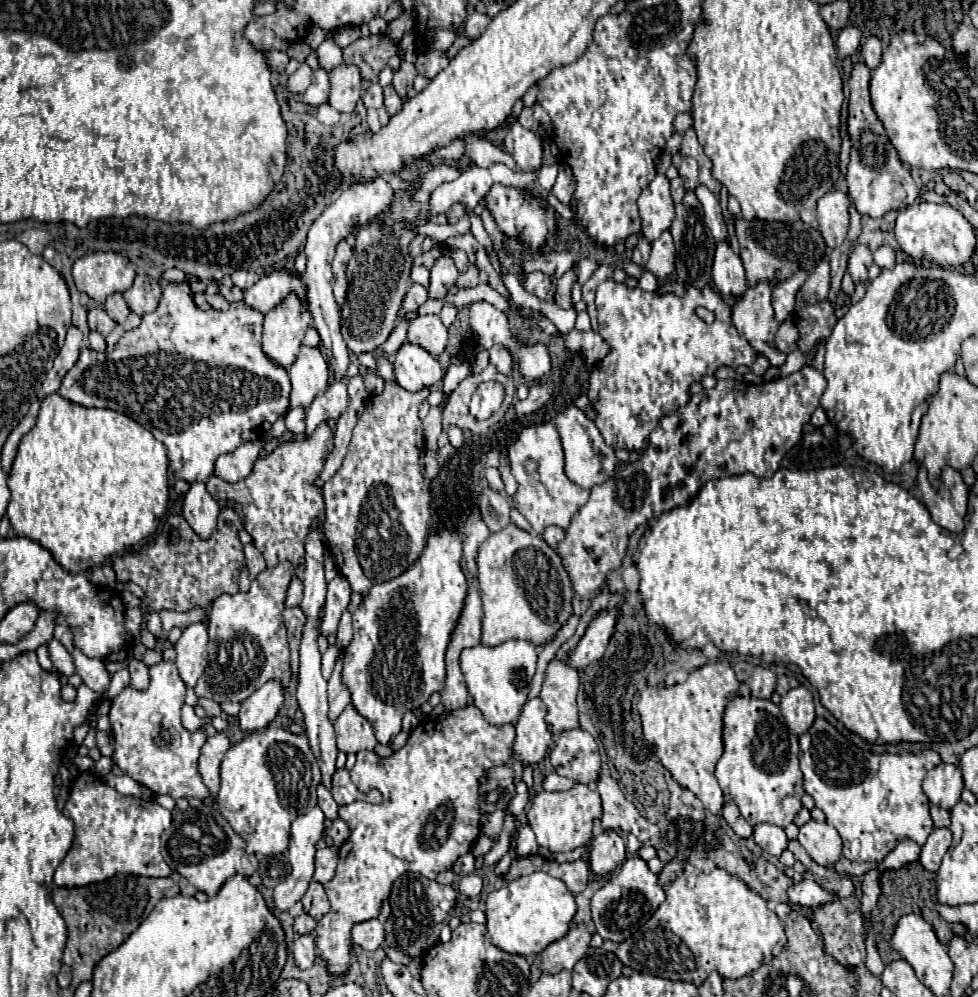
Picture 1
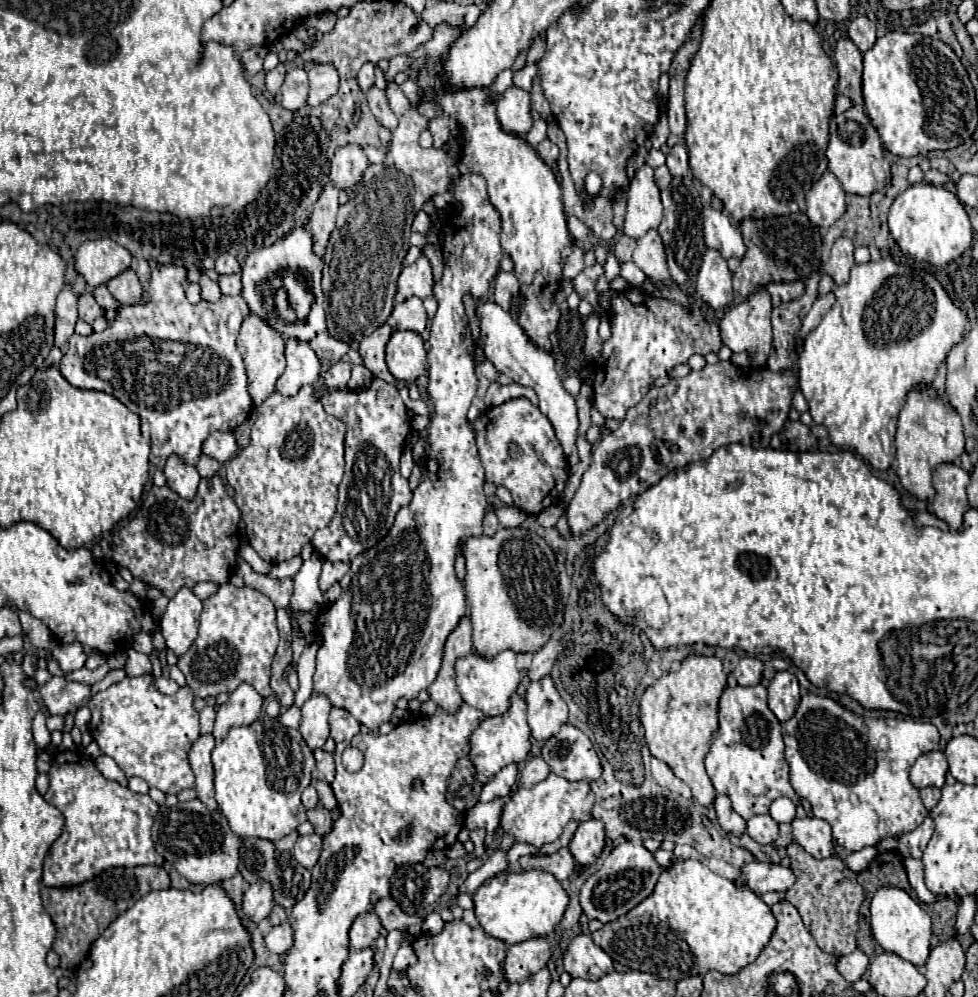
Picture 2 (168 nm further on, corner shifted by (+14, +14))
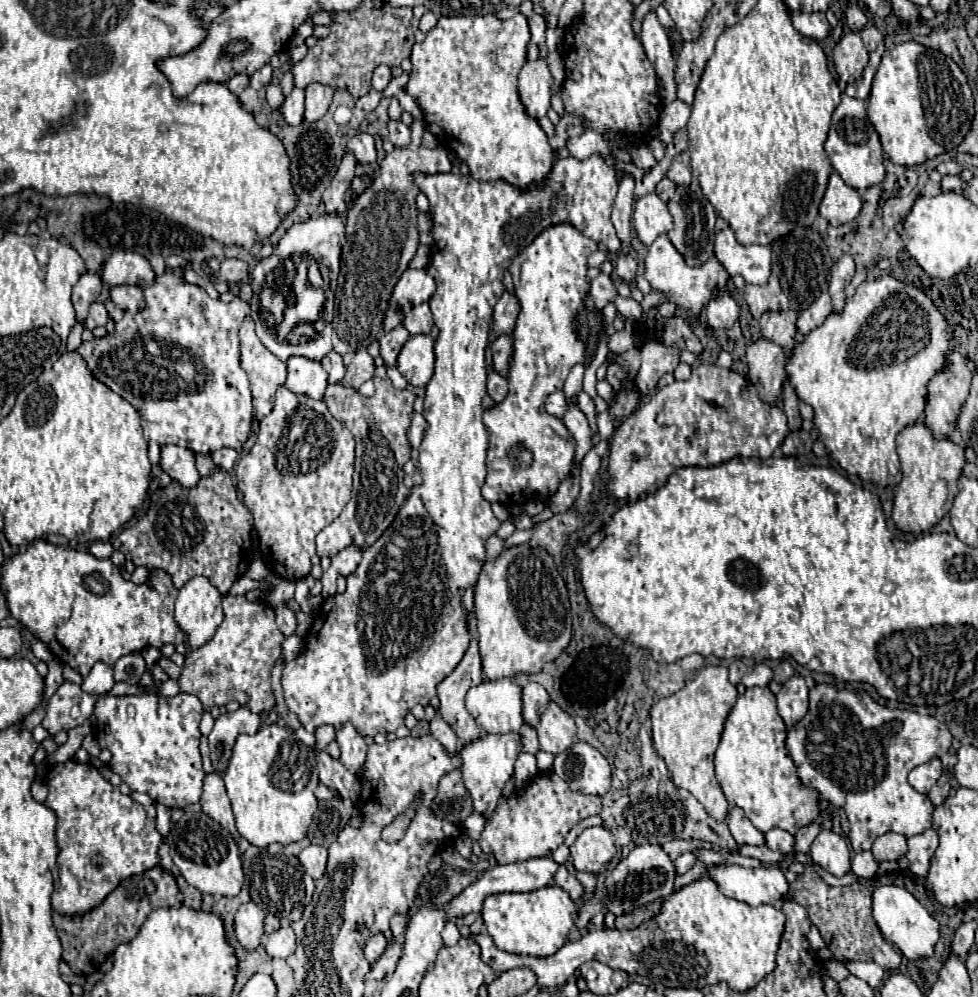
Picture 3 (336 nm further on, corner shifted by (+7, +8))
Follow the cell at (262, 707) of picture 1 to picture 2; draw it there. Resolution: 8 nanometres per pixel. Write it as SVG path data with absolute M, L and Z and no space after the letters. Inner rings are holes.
M250 683L238 685L238 689L230 693L230 699L218 707L218 715L212 731L214 737L220 741L222 737L226 737L226 733L232 727L250 725L260 715L262 701L264 701L262 695Z

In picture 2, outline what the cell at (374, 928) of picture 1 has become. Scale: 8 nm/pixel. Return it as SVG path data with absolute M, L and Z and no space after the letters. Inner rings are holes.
M368 911L358 915L350 927L350 945L354 945L356 949L372 947L374 939L380 935L380 927L382 925L376 913Z

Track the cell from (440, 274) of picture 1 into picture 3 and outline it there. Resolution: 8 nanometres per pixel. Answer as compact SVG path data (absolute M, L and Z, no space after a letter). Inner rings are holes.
M407 269L397 285L393 287L393 293L389 297L389 305L385 311L383 319L383 331L391 331L403 321L403 315L411 311L411 307L417 301L429 301L435 291L433 279L427 275L427 271L417 271L417 269Z

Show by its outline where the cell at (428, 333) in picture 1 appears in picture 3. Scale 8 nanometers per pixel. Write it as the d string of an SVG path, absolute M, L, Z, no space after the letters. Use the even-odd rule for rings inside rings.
M421 303L413 307L413 311L409 311L409 315L405 317L403 325L411 335L419 335L419 333L427 335L433 327L433 315L429 309L429 303Z

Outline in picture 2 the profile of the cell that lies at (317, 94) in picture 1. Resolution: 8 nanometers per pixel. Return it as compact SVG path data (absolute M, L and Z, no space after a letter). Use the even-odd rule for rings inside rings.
M302 65L292 67L286 73L284 85L282 85L282 107L294 111L300 109L302 105L306 105L308 99L308 73Z

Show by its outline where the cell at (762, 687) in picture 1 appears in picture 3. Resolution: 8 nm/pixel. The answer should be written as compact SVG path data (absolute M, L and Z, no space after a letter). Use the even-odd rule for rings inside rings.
M755 663L749 669L749 673L745 673L741 683L745 687L765 687L765 685L769 685L771 679L773 679L773 671L765 663Z

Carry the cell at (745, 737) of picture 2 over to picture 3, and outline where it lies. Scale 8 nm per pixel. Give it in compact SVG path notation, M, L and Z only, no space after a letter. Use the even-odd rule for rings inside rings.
M751 687L737 699L735 707L731 709L725 721L725 729L721 733L719 747L715 751L715 775L727 797L729 807L741 807L749 821L763 833L775 827L785 829L789 833L797 833L801 827L813 823L821 811L819 793L803 785L797 777L797 767L785 747L785 737L787 729L777 713L775 695L769 691L769 687Z

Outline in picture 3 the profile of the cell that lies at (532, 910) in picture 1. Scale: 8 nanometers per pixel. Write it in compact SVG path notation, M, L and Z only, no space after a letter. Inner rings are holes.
M543 887L531 893L489 895L483 903L481 917L497 949L515 955L549 957L567 943L569 929L577 917L577 907L561 887Z

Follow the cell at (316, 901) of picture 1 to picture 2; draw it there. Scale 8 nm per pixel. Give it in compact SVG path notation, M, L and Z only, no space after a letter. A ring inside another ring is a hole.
M246 839L242 841L240 847L240 865L238 871L244 875L244 879L248 883L254 881L270 881L274 895L276 895L276 903L282 905L284 909L292 909L308 891L310 887L310 871L306 871L302 865L298 865L298 861L294 861L294 857L290 853L282 853L274 847L272 841L266 839Z

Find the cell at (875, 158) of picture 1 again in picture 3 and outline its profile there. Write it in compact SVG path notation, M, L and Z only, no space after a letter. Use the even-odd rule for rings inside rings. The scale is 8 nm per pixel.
M841 95L841 103L833 111L833 121L829 129L829 137L825 141L825 153L833 165L833 169L841 175L849 187L857 187L857 191L865 191L871 185L877 185L885 177L883 167L883 149L879 143L879 135L867 119L867 101Z

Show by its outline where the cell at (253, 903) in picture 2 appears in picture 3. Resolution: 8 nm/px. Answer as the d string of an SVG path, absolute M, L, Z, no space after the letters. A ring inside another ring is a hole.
M249 901L237 909L237 913L235 913L235 939L247 951L253 951L261 945L263 919L265 919L265 911L261 911L261 907L257 907L253 901Z

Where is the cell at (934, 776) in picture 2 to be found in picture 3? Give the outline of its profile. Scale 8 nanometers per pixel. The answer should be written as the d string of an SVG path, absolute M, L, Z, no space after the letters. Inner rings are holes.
M931 759L929 763L923 763L923 765L915 767L915 769L909 773L909 785L911 785L915 791L927 795L927 793L931 791L933 783L939 779L939 775L941 775L943 769L945 769L945 767L943 767L943 763L941 763L939 759Z

